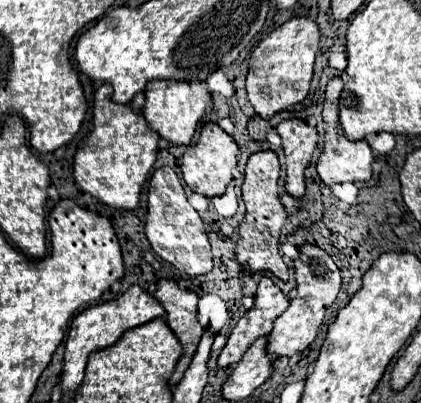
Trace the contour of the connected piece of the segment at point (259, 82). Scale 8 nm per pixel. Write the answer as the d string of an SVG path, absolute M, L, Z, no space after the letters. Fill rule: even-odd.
M294 17L264 37L250 57L246 75L246 93L254 111L262 119L270 119L274 113L300 103L310 89L314 57L318 53L318 25L308 17Z

